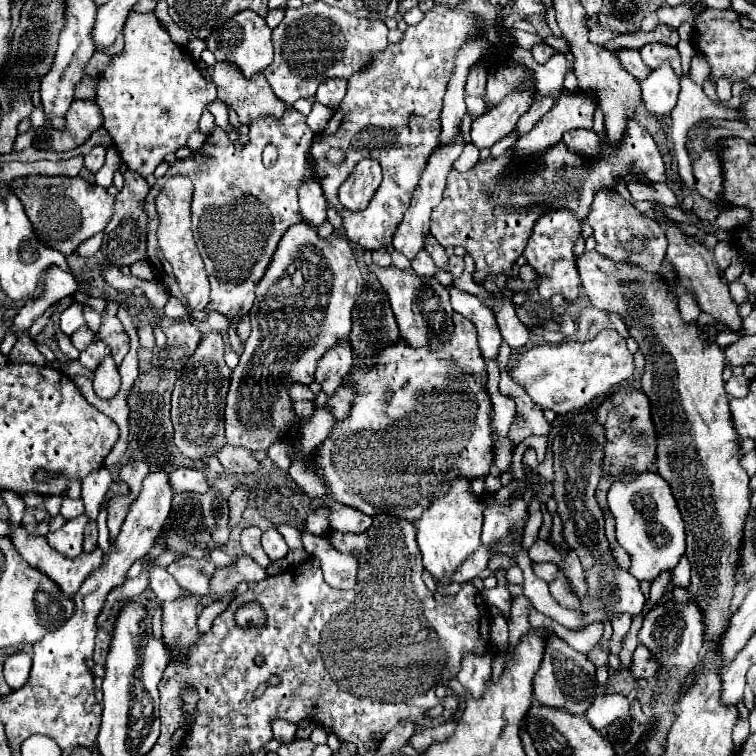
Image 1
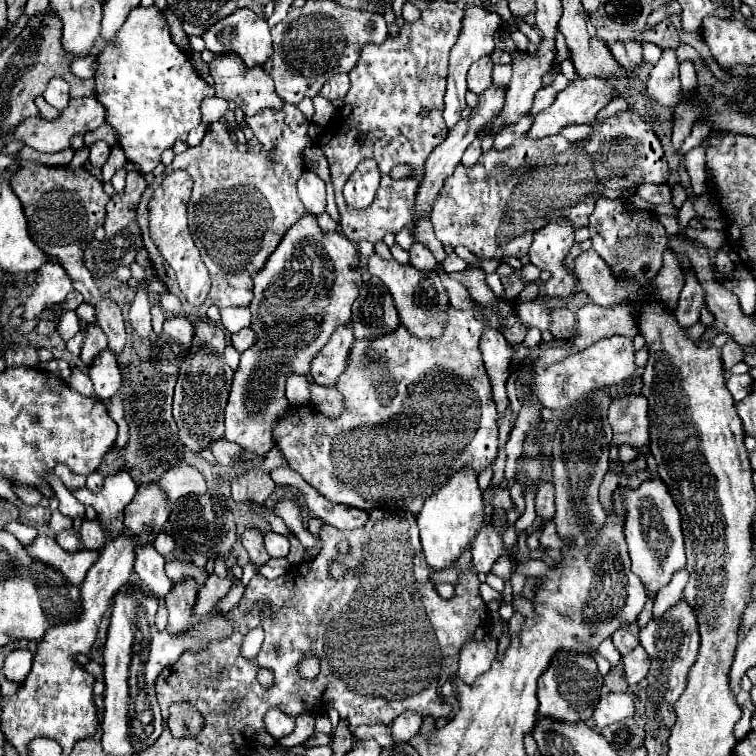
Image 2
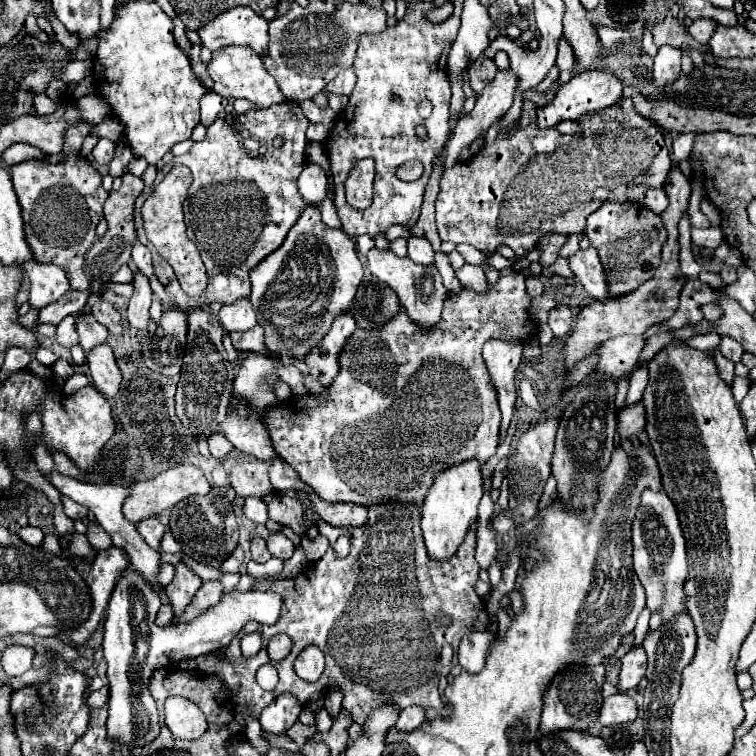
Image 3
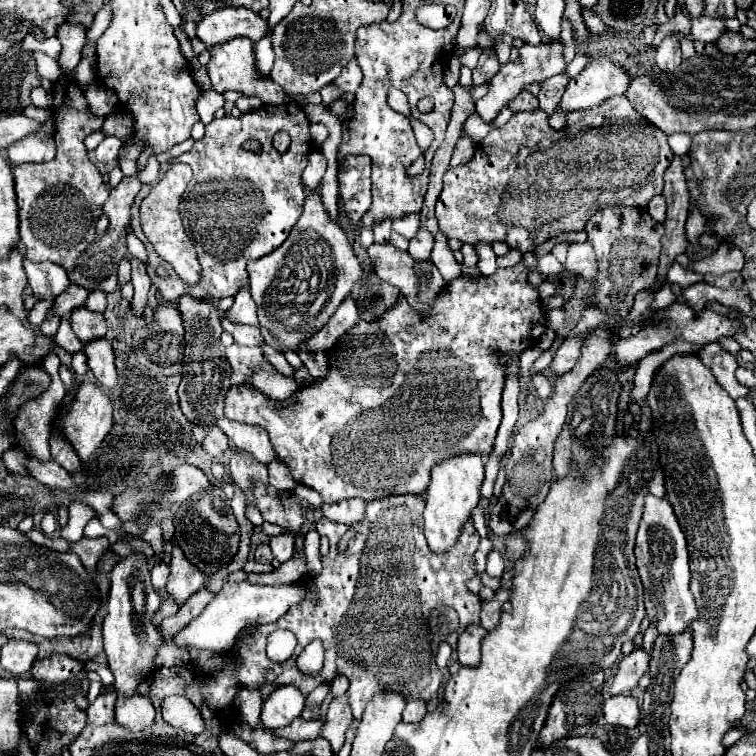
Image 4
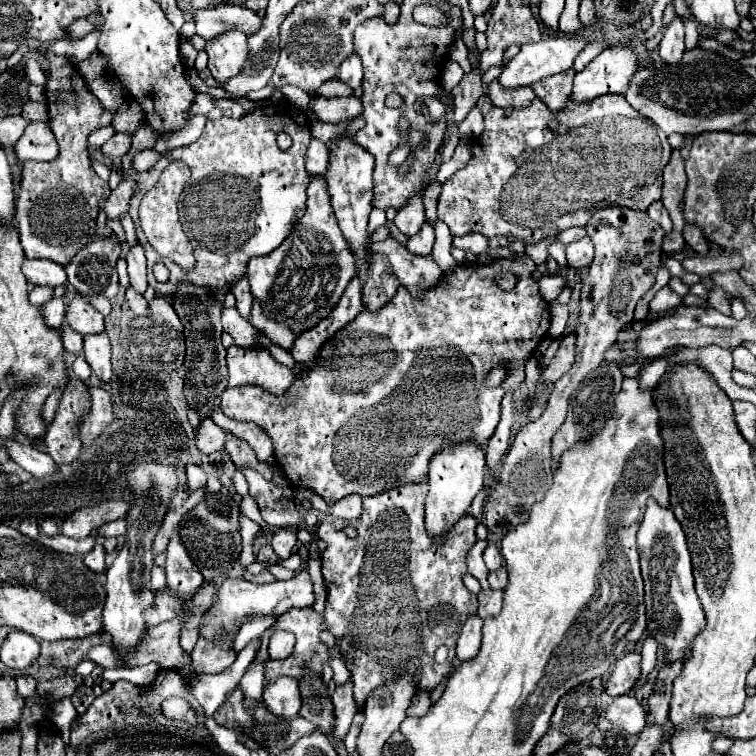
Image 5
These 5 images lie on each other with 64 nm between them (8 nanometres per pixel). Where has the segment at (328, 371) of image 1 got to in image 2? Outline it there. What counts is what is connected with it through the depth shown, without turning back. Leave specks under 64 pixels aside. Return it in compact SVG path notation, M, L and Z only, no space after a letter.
M350 326L344 330L336 330L336 334L332 334L328 346L324 346L324 350L320 350L320 354L316 354L316 358L312 360L312 378L316 384L326 388L336 386L338 376L348 366L348 356L354 342L356 340L352 338Z

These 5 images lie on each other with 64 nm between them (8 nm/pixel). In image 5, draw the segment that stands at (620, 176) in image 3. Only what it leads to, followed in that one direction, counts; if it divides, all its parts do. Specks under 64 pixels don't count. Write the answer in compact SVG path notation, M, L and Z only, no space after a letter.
M608 94L604 98L596 98L596 102L592 102L592 106L572 106L572 102L566 102L566 108L558 114L558 128L552 132L548 128L550 122L550 110L536 98L532 102L530 108L522 108L522 110L514 110L508 118L504 116L504 108L492 108L492 114L484 116L486 120L486 130L480 138L472 140L472 158L468 162L466 168L458 170L452 178L442 185L442 192L438 199L438 220L442 220L452 236L466 236L470 232L478 232L486 238L498 238L498 236L512 236L514 240L522 240L526 246L528 244L536 244L544 238L556 236L560 230L572 228L572 226L586 226L586 222L592 218L592 214L600 208L606 206L626 206L632 210L646 210L654 200L660 198L660 190L662 190L662 170L670 160L672 148L668 144L666 134L658 128L652 126L652 122L648 122L648 118L644 118L642 114L638 114L636 110L632 110L632 106L626 102L624 96L618 94Z

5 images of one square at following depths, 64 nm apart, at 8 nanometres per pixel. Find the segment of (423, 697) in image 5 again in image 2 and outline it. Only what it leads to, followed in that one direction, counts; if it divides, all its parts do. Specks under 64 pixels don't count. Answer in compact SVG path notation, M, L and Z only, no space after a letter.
M406 712L402 716L398 716L394 722L392 722L392 738L394 738L394 744L398 742L408 742L422 726L422 718L418 714L412 714L412 712Z

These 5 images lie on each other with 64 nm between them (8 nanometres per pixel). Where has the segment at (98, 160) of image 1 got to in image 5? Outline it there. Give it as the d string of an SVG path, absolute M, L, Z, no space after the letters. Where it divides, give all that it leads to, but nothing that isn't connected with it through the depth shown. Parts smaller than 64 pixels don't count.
M114 134L108 142L104 142L100 146L100 152L104 156L104 160L108 162L118 162L130 148L130 138L126 134Z

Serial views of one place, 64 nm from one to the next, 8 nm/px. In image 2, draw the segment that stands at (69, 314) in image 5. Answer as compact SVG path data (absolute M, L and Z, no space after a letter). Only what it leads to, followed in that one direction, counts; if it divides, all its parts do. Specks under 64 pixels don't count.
M94 324L94 326L88 326L88 334L86 334L86 340L84 340L84 346L82 346L82 354L80 354L80 360L86 364L86 366L92 366L92 360L108 348L108 342L104 338L104 332Z

